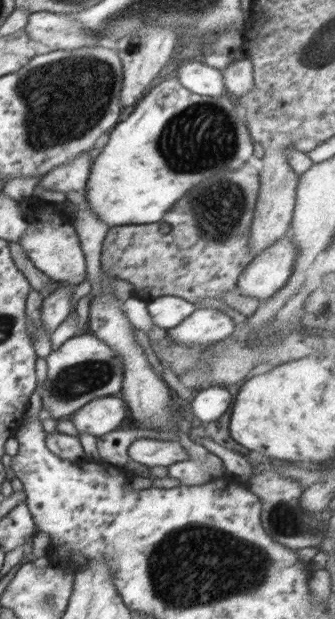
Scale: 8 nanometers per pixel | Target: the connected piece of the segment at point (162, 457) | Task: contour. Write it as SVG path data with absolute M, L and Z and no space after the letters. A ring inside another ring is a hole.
M135 439L129 446L128 456L146 465L167 466L173 463L189 460L189 453L185 450L189 441L182 440L155 440L155 439Z

